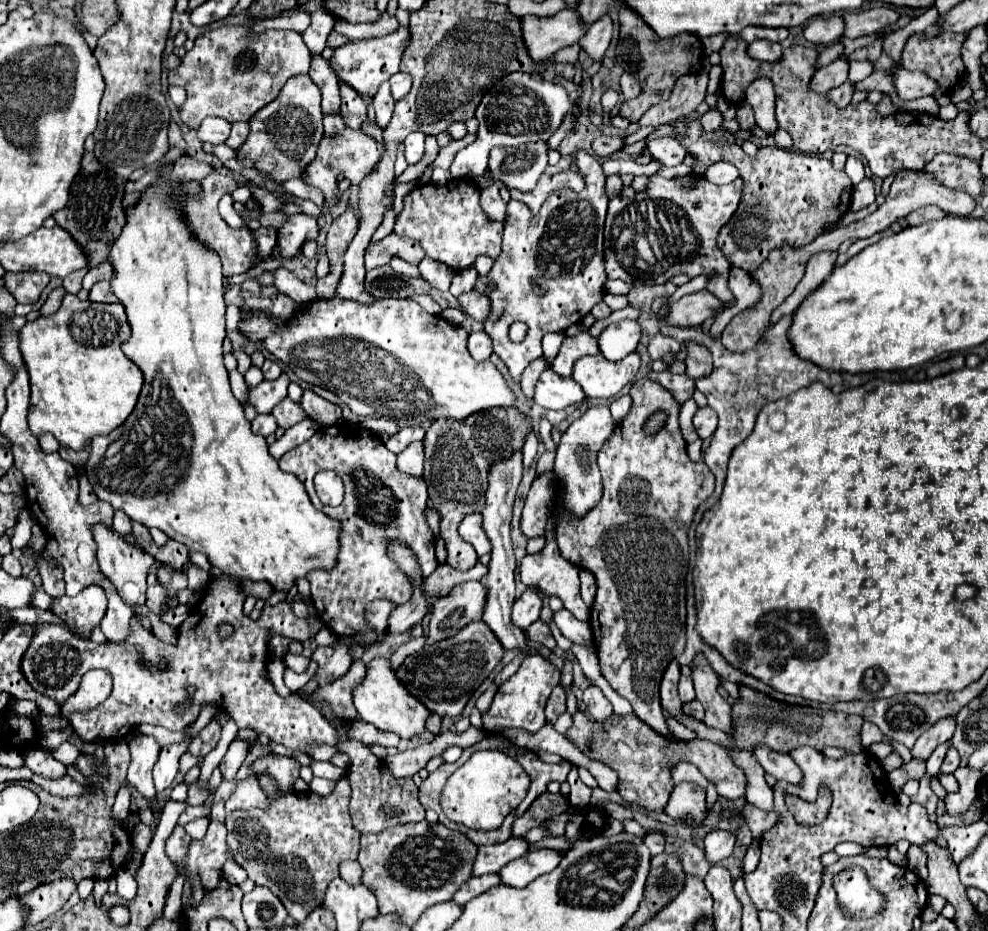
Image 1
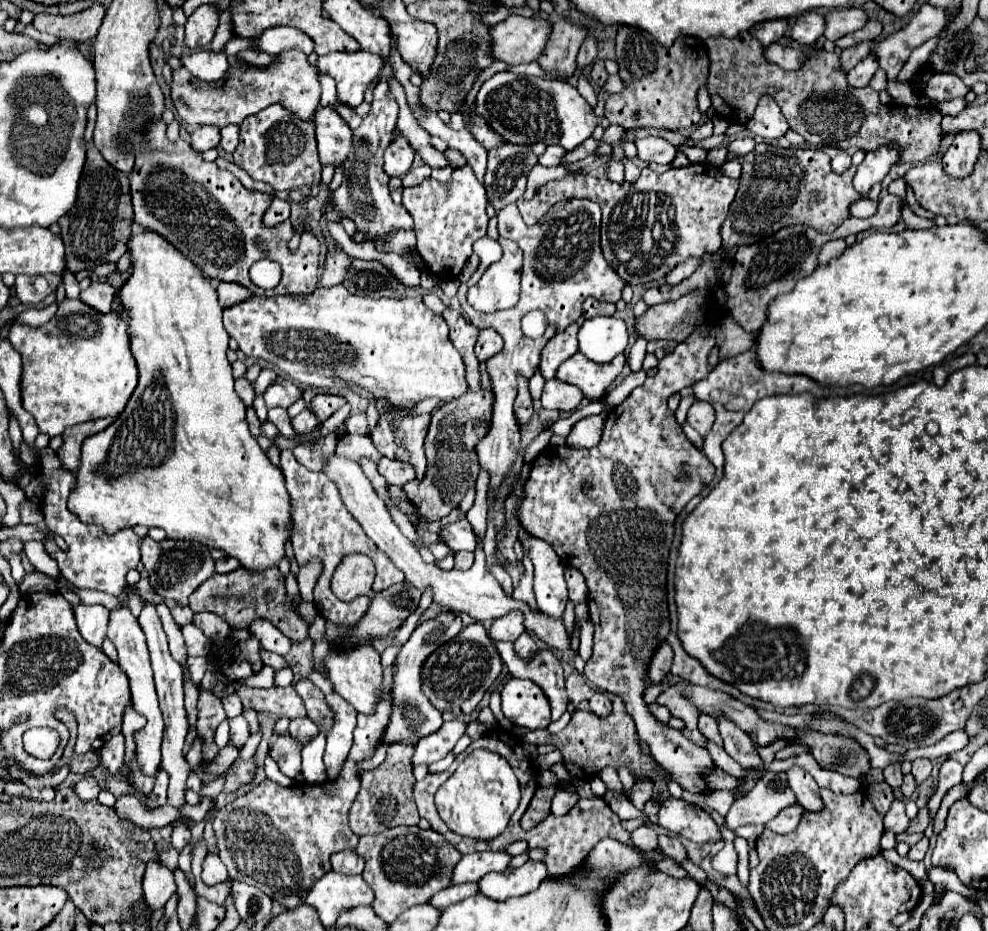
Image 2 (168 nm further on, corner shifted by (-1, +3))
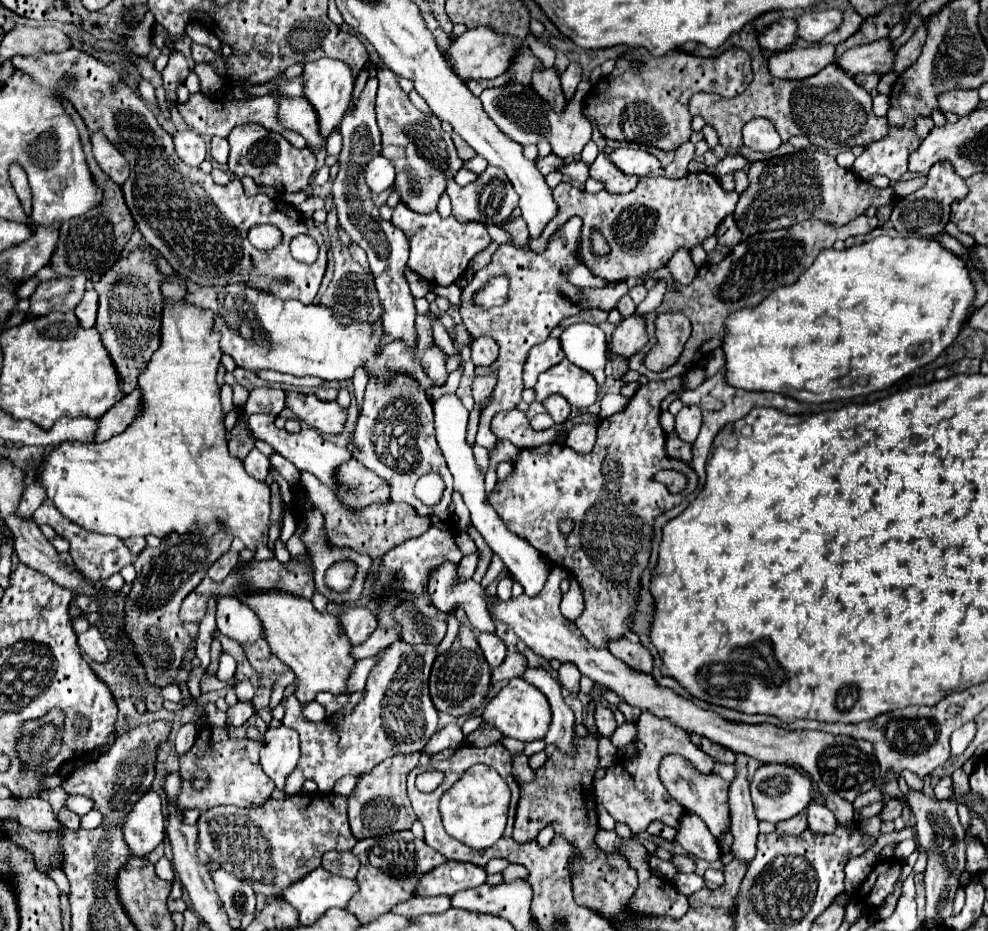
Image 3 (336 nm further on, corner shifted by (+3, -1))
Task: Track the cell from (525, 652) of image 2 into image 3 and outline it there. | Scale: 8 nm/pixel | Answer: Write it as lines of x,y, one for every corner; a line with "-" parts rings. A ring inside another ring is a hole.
508,652
508,656
500,664
500,668
492,670
492,682
512,680
516,676
522,676
526,668
528,668
528,660
522,652

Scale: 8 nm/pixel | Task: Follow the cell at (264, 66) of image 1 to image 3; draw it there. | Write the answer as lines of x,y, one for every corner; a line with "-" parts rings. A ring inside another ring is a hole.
196,92
196,94
190,94
188,102
180,102
176,100
176,108
178,112
182,114
184,122
196,130
198,134
202,136
222,136
226,138
228,132
236,126
236,124
250,124
250,122
256,122
256,124
262,124
264,128
272,130
272,132
280,132
292,146
296,148
306,148
306,140
298,134
298,132
292,132
288,128
284,128
280,124
280,120
276,120
276,102
280,102
280,94
278,96
260,96
260,98
248,98
248,100
230,100
226,96
220,96
218,100
210,98
210,96
204,96
202,92

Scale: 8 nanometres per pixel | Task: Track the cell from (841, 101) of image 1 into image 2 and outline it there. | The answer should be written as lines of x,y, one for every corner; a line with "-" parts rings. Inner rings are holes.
870,54
870,56
866,56
860,64
856,64
856,66
848,72
848,82
850,82
852,86
868,86
870,80
872,80
872,76
876,74
876,70
878,70
878,64
876,64
874,56

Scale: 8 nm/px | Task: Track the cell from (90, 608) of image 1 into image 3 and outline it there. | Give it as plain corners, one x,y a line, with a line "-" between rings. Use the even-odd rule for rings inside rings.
90,624
90,628
86,632
78,634
78,644
90,660
104,662
108,658
108,648
106,648
102,632
96,624

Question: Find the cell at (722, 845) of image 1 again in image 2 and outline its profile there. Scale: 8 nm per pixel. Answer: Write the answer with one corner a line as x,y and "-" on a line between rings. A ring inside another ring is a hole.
764,772
758,780
756,788
740,796
728,816
726,824
730,830
746,824
766,824
776,816
780,810
796,804
796,796
788,786
788,778
784,772

